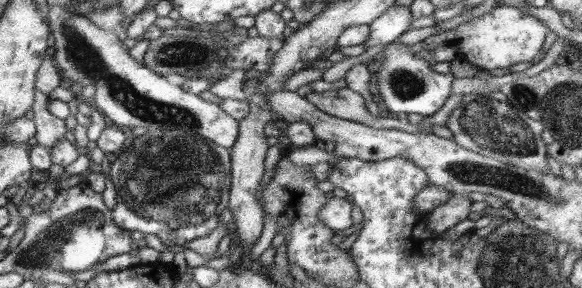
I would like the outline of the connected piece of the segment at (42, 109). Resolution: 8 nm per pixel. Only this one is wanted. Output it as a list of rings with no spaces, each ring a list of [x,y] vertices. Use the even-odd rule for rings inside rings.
[[[35,88],[35,102],[33,102],[33,121],[36,125],[35,137],[29,140],[29,145],[51,148],[59,138],[69,136],[65,126],[65,120],[55,117],[49,112],[49,94],[45,94]]]

